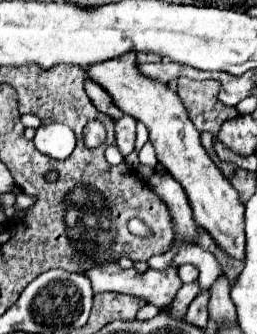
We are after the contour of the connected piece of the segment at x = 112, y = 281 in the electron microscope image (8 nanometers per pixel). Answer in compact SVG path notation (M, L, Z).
M111 261L111 263L93 265L91 269L85 271L85 275L89 277L91 287L93 287L95 293L115 291L115 293L135 295L135 297L143 297L145 301L153 303L153 305L159 307L159 309L165 309L165 307L173 301L175 293L177 293L179 287L181 287L181 279L179 279L175 267L167 267L167 269L163 269L163 271L159 271L159 269L147 269L145 273L139 273L135 267L131 267L131 269L121 269L117 261Z

